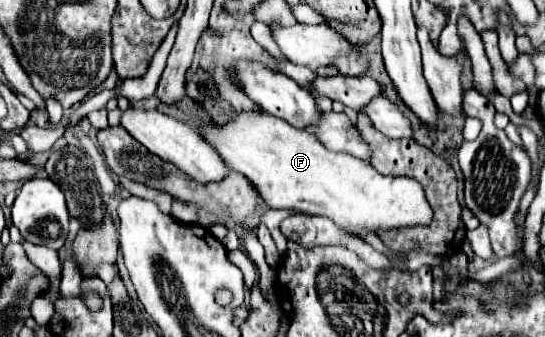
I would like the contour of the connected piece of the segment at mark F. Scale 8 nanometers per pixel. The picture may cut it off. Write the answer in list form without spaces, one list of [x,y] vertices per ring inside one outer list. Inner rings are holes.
[[[241,112],[241,116],[233,116],[225,126],[207,120],[199,132],[223,154],[229,168],[241,172],[251,182],[269,208],[325,216],[333,220],[341,232],[351,236],[429,226],[433,220],[425,192],[415,180],[383,176],[369,162],[347,152],[333,152],[309,130],[293,128],[271,114]]]

